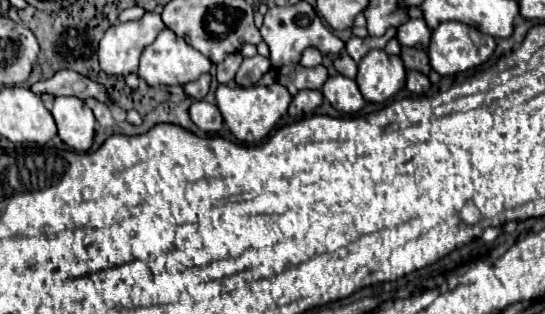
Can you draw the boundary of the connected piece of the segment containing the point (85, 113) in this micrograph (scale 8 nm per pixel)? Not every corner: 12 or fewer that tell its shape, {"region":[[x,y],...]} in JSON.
{"region":[[74,96],[52,106],[58,136],[76,152],[94,144],[96,118]]}

